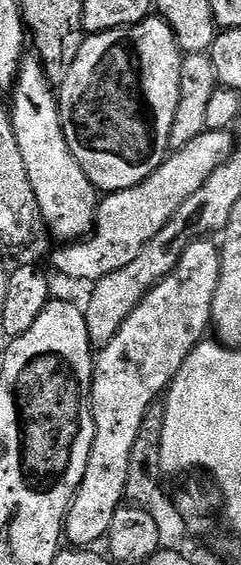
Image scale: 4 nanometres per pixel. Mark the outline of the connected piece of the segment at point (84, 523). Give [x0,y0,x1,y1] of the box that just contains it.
[64,238,222,548]

